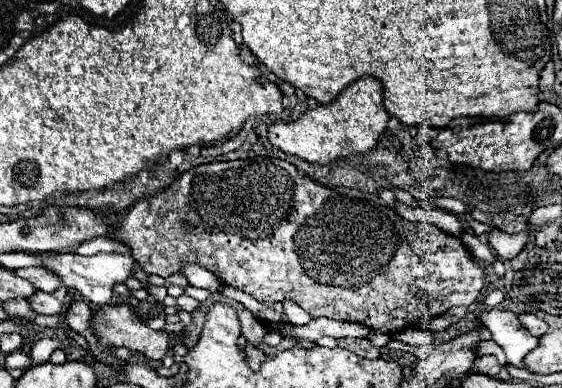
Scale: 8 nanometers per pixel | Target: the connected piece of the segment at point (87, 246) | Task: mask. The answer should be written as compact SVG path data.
M98 237L98 239L92 239L92 241L84 241L80 243L76 249L76 253L80 255L94 255L94 253L100 253L100 251L128 251L126 245L122 245L120 241L114 241L114 239L108 239L108 237Z

